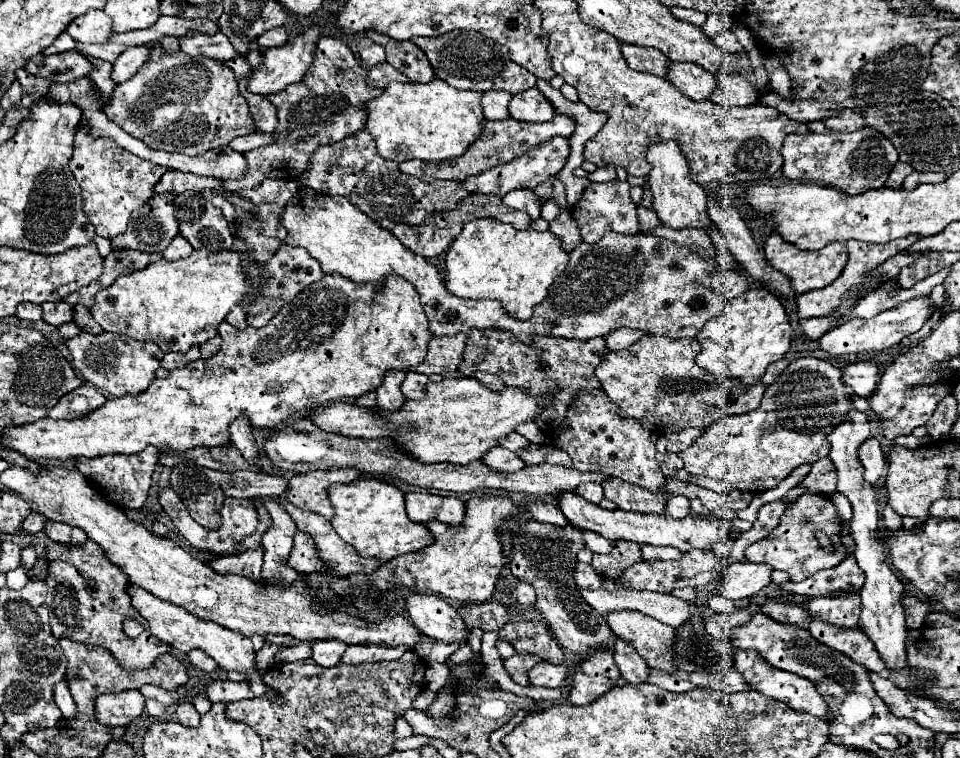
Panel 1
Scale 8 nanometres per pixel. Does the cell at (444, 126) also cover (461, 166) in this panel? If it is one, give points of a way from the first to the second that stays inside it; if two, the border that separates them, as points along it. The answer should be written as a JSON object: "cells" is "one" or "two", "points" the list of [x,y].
{"cells":"two","points":[[399,164],[412,159],[440,162],[461,157],[468,150],[468,147],[481,137],[483,126],[487,120]]}

